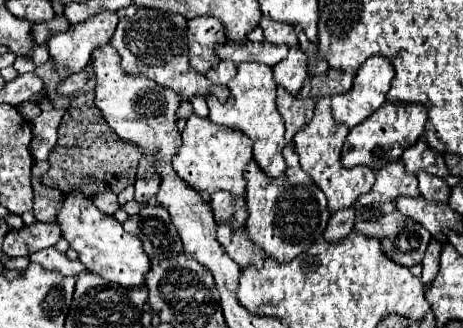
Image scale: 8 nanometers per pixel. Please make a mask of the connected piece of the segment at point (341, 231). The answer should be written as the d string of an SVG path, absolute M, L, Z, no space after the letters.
M345 208L345 210L339 210L339 212L331 214L323 238L327 242L341 242L343 238L347 238L347 234L353 232L353 220L355 220L355 210L353 208Z

